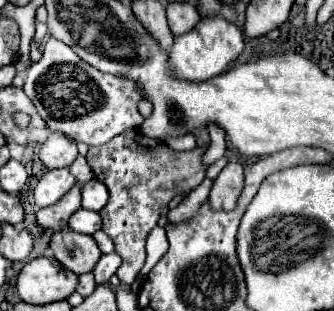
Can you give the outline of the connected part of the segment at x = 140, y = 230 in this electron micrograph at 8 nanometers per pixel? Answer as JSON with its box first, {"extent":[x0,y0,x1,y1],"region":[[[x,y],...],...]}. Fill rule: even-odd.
{"extent":[87,130,207,284],"region":[[[127,130],[115,136],[109,144],[89,148],[87,162],[97,180],[101,180],[109,190],[109,202],[99,212],[103,218],[103,232],[115,242],[115,252],[121,254],[123,264],[117,276],[123,284],[133,284],[139,270],[145,264],[145,238],[151,228],[157,226],[161,208],[177,194],[189,194],[195,190],[207,174],[203,166],[203,154],[207,146],[193,148],[189,152],[173,152],[165,142],[143,136],[139,130]]]}

